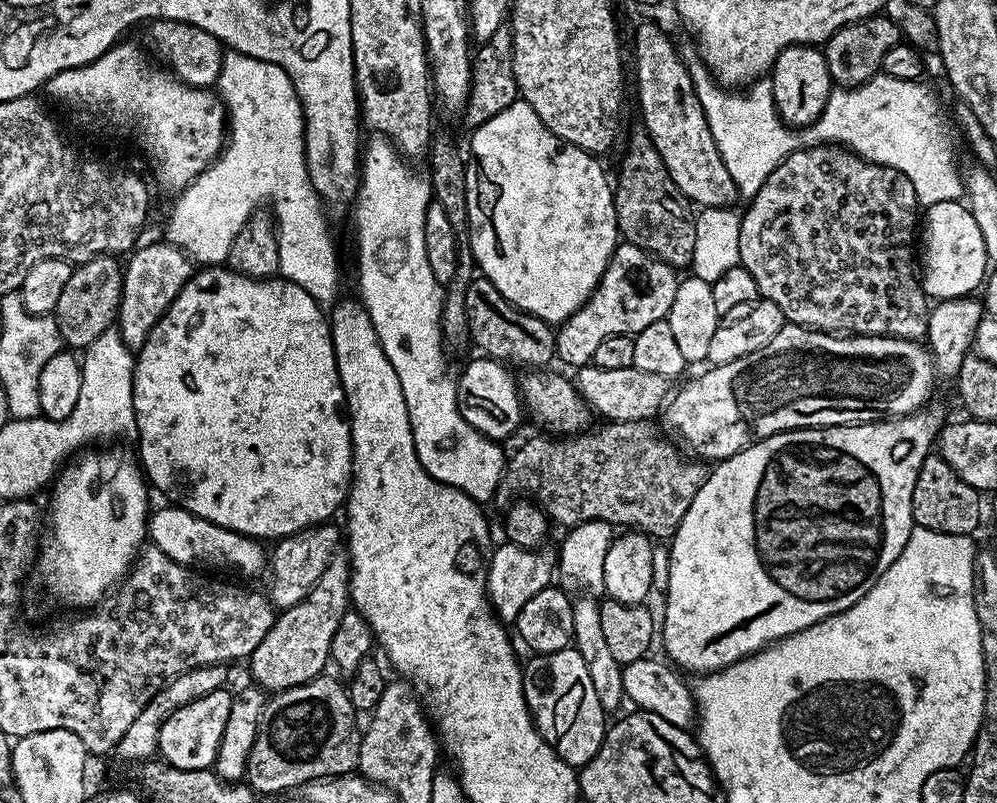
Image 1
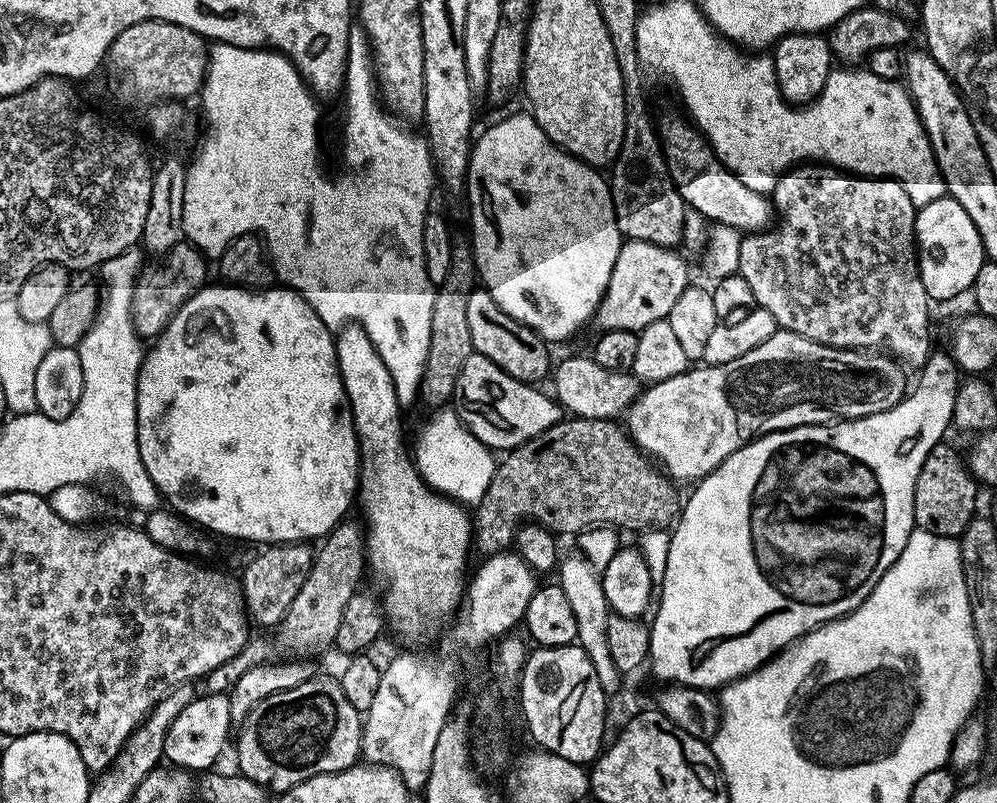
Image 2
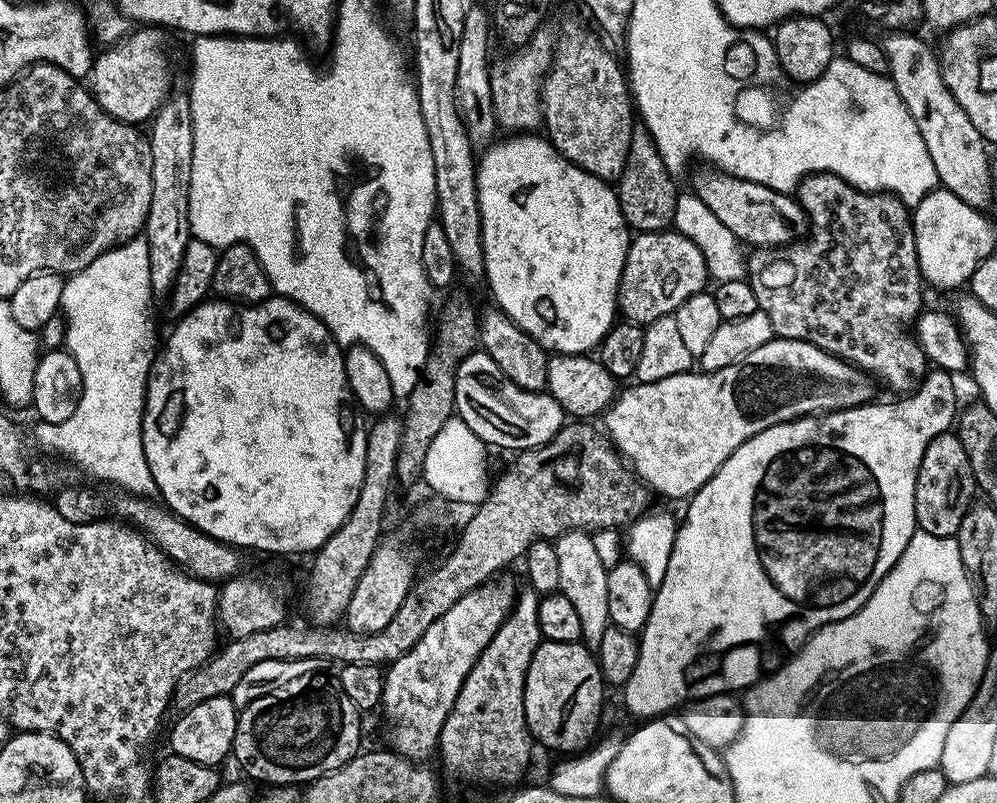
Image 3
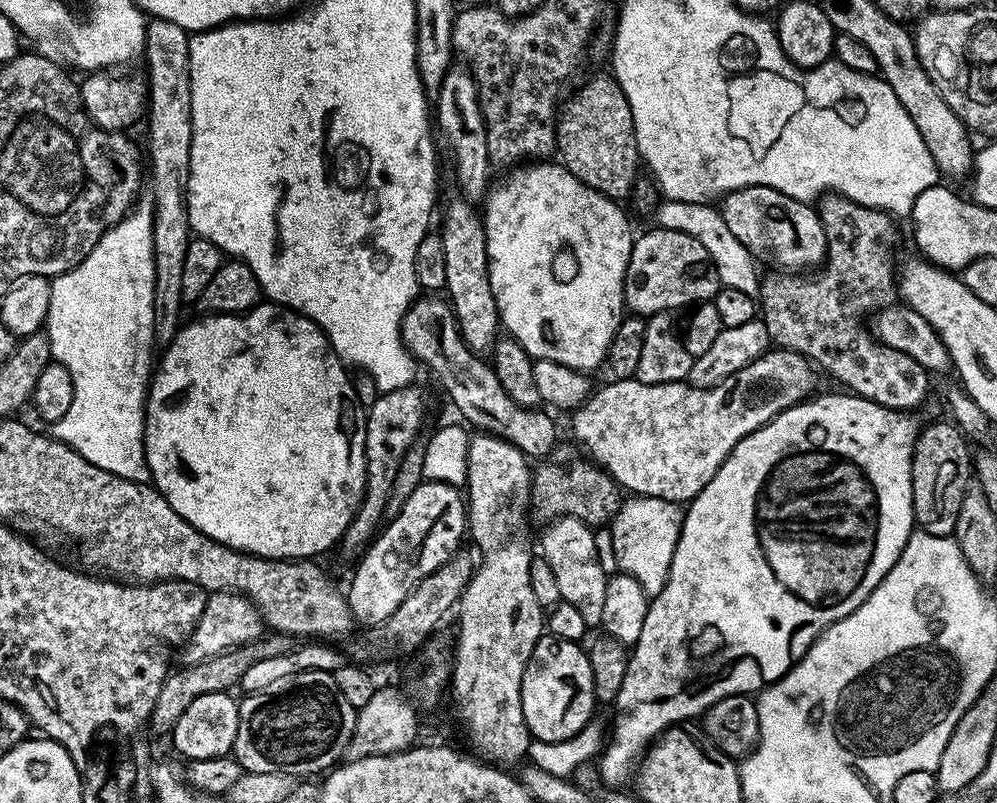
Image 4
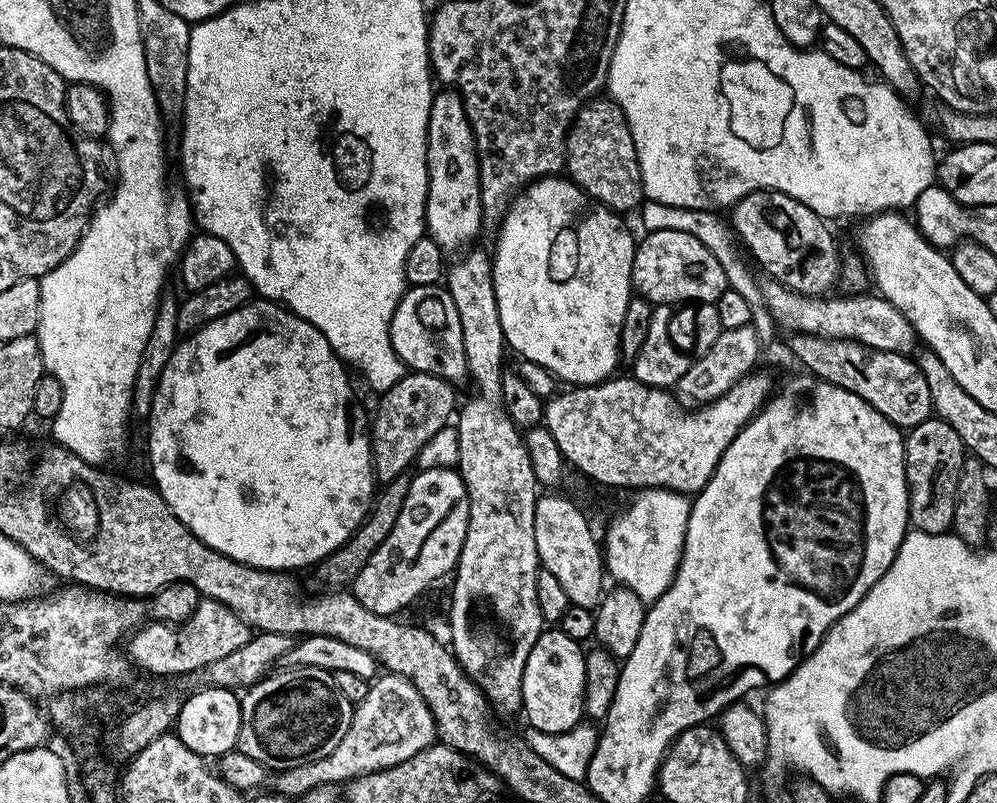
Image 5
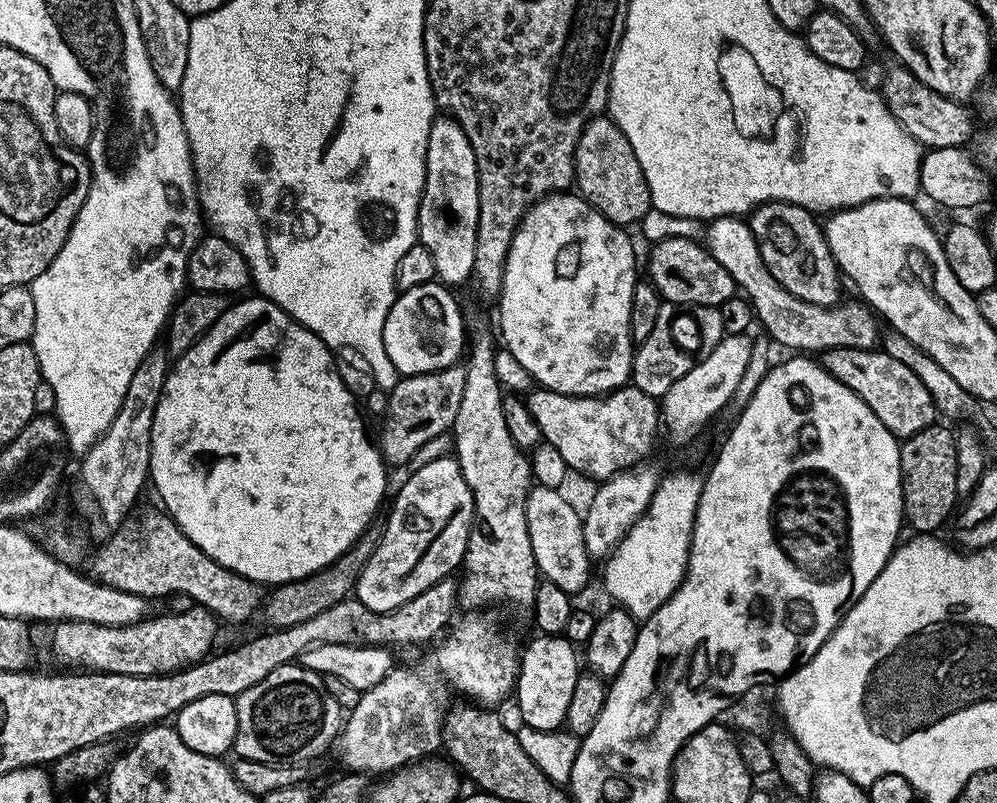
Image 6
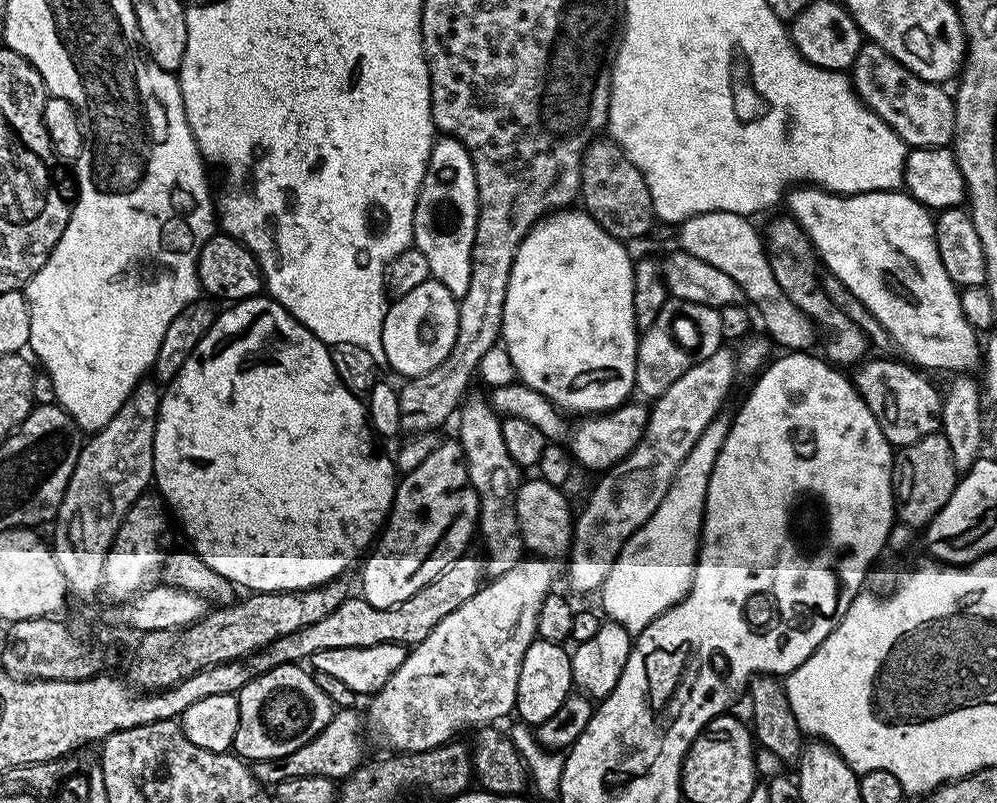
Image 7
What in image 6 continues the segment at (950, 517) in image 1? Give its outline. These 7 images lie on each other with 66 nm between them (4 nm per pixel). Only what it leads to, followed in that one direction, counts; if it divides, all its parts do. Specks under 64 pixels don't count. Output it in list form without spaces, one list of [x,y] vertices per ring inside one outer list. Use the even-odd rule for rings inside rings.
[[[933,426],[918,430],[900,445],[900,481],[904,495],[904,518],[916,534],[936,534],[948,520],[952,507],[958,503],[955,490],[955,442],[957,437],[948,428]]]

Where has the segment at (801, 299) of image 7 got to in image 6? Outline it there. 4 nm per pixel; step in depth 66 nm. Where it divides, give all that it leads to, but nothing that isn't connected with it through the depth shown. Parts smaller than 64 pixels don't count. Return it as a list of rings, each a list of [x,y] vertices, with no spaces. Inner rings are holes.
[[[767,200],[753,208],[746,223],[757,240],[766,269],[790,294],[815,306],[833,307],[841,299],[842,273],[836,267],[821,221],[801,204],[787,200]]]

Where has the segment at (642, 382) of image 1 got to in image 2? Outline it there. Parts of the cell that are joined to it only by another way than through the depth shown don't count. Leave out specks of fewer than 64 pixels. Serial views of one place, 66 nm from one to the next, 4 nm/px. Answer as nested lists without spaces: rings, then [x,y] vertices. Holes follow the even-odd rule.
[[[570,356],[552,372],[555,399],[565,413],[582,420],[616,420],[627,413],[642,391],[642,382],[632,373],[606,370],[591,356]]]

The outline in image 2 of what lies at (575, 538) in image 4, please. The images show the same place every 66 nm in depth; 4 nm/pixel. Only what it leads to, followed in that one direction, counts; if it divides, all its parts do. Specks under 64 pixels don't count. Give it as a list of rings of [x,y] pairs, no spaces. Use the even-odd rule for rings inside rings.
[[[581,554],[575,556],[566,555],[558,564],[558,583],[562,594],[566,594],[566,599],[570,601],[570,607],[574,610],[574,622],[578,622],[575,643],[580,645],[582,650],[594,662],[594,674],[598,674],[598,686],[602,686],[605,694],[616,694],[621,691],[620,680],[622,674],[614,662],[610,659],[610,649],[606,643],[606,626],[610,609],[606,602],[606,594],[602,590],[600,581],[601,573],[590,564],[587,558]]]

